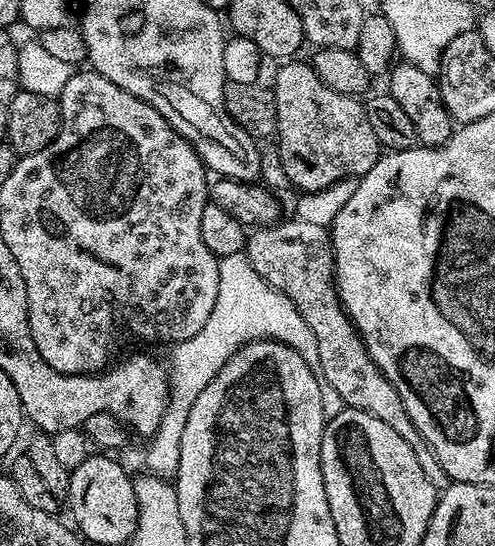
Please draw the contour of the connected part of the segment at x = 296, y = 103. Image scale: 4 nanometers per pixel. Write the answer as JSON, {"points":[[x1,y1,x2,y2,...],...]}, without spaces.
{"points":[[301,58,290,59,278,68,271,87,278,112,277,156,286,178,305,192,321,192,348,176,365,176,383,149,375,130,371,130,371,122,367,122,364,103,358,97,331,90,315,74,312,63,304,64]]}

